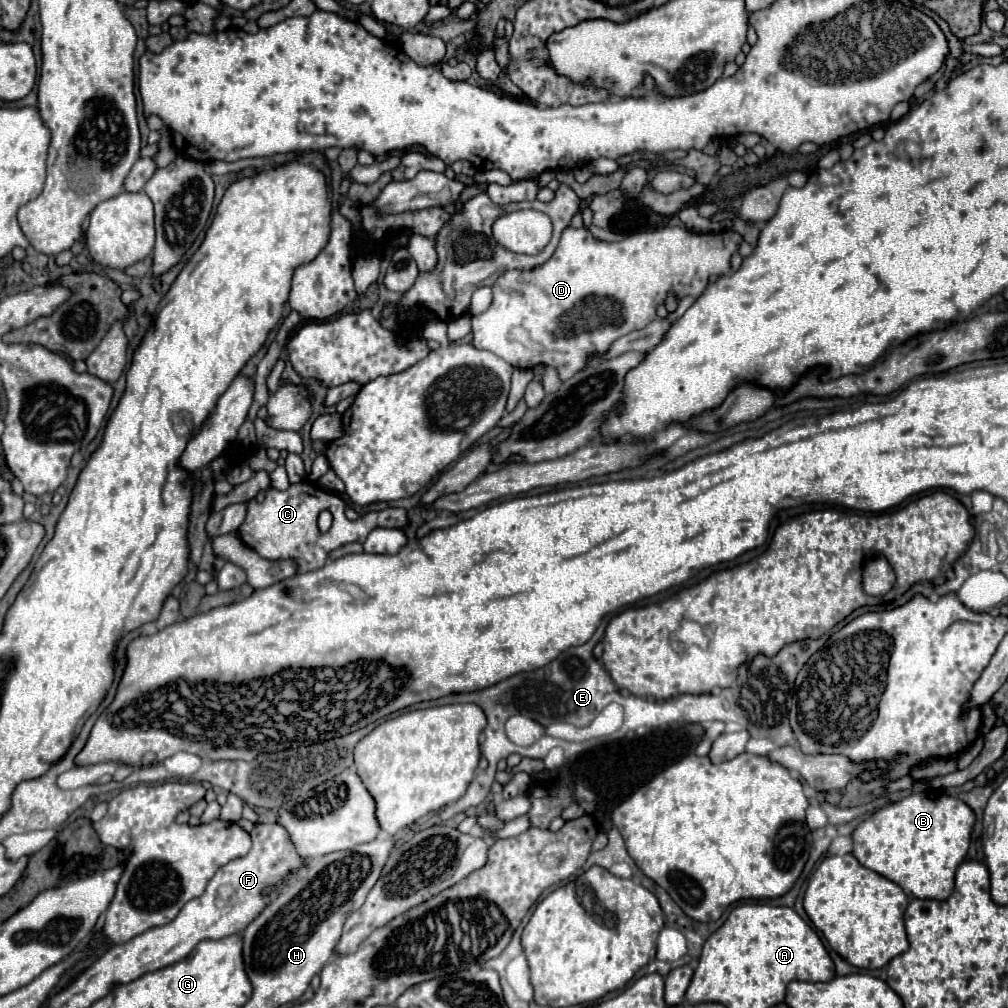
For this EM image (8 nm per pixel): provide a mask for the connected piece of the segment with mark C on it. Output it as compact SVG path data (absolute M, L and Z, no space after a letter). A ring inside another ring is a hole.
M304 480L300 484L292 484L284 492L270 488L262 504L250 500L248 516L238 528L238 536L246 546L256 550L262 558L266 560L294 558L298 562L298 572L310 572L310 570L318 570L320 566L324 566L332 550L348 542L364 542L366 536L378 526L406 528L408 524L410 524L408 512L404 508L386 508L380 512L368 512L360 516L356 522L352 522L344 516L344 502L340 496L324 492L318 486L312 486L312 482ZM322 510L330 510L334 516L332 528L328 532L318 530L318 514Z

